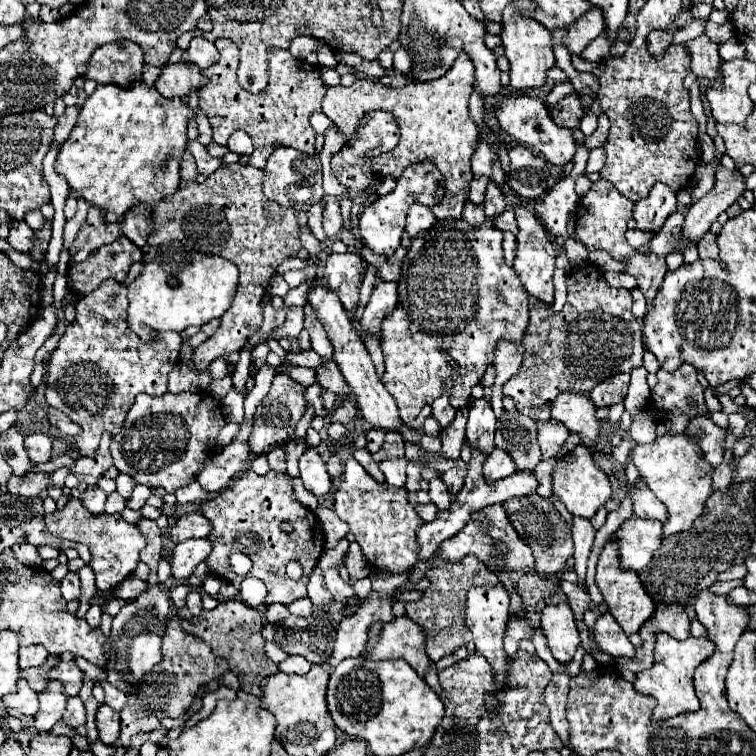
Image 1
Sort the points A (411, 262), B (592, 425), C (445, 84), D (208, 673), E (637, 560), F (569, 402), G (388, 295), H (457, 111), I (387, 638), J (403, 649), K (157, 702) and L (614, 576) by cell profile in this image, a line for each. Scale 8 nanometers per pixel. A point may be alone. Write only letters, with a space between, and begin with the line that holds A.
A
B F
C H
D K
E
G
I J
L

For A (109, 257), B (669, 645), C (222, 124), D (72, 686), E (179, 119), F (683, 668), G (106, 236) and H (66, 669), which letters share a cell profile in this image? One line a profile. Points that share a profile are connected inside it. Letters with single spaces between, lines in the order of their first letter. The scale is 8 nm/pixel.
A
B F
C
D H
E
G

